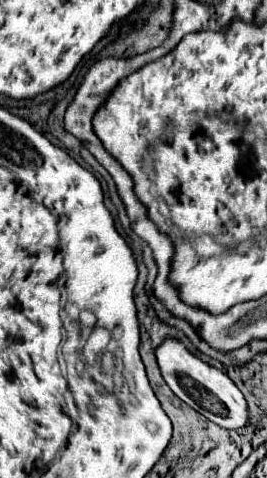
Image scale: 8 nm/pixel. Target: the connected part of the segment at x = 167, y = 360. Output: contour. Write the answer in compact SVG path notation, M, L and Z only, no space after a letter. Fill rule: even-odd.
M169 338L165 340L159 348L157 348L157 362L163 374L163 380L167 382L167 386L175 392L175 396L179 396L185 404L189 404L193 410L197 410L199 414L203 414L207 420L215 422L221 428L227 430L239 430L249 422L249 410L247 410L247 402L245 396L241 394L241 390L231 382L229 376L225 376L225 372L205 364L203 360L199 360L197 356L193 356L179 340Z

